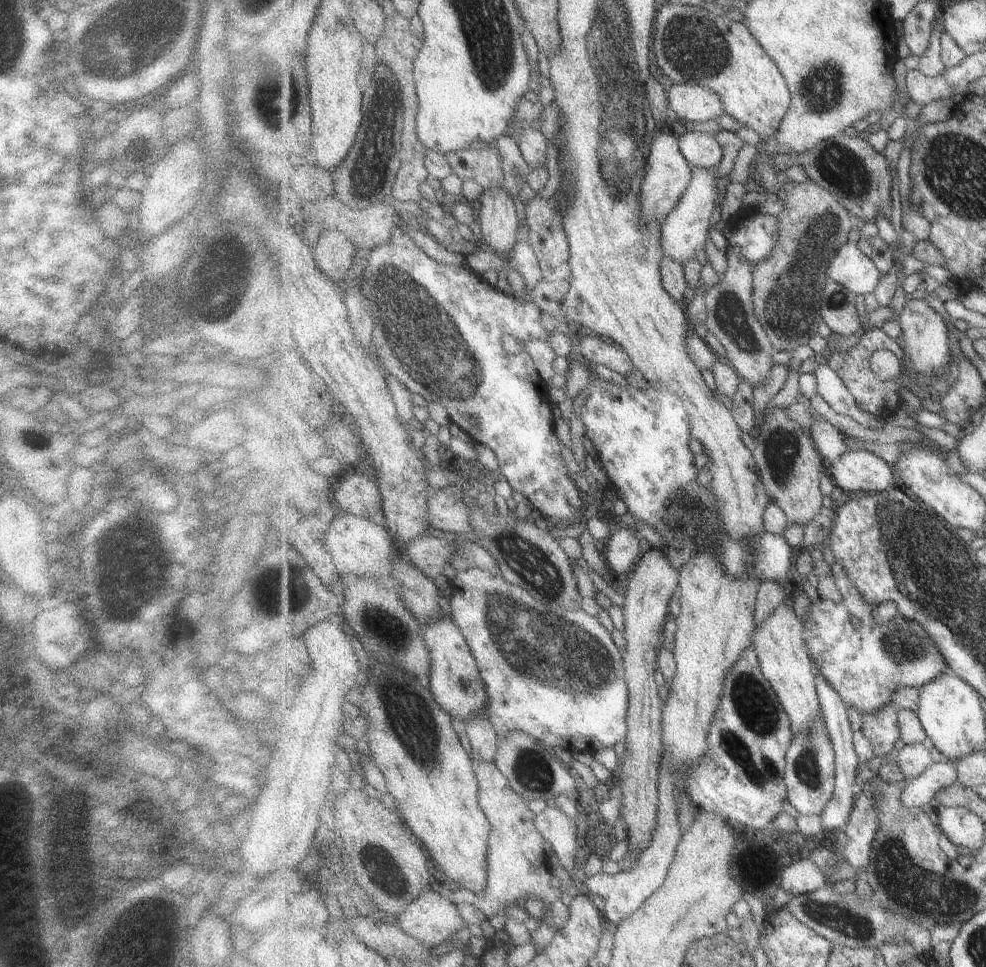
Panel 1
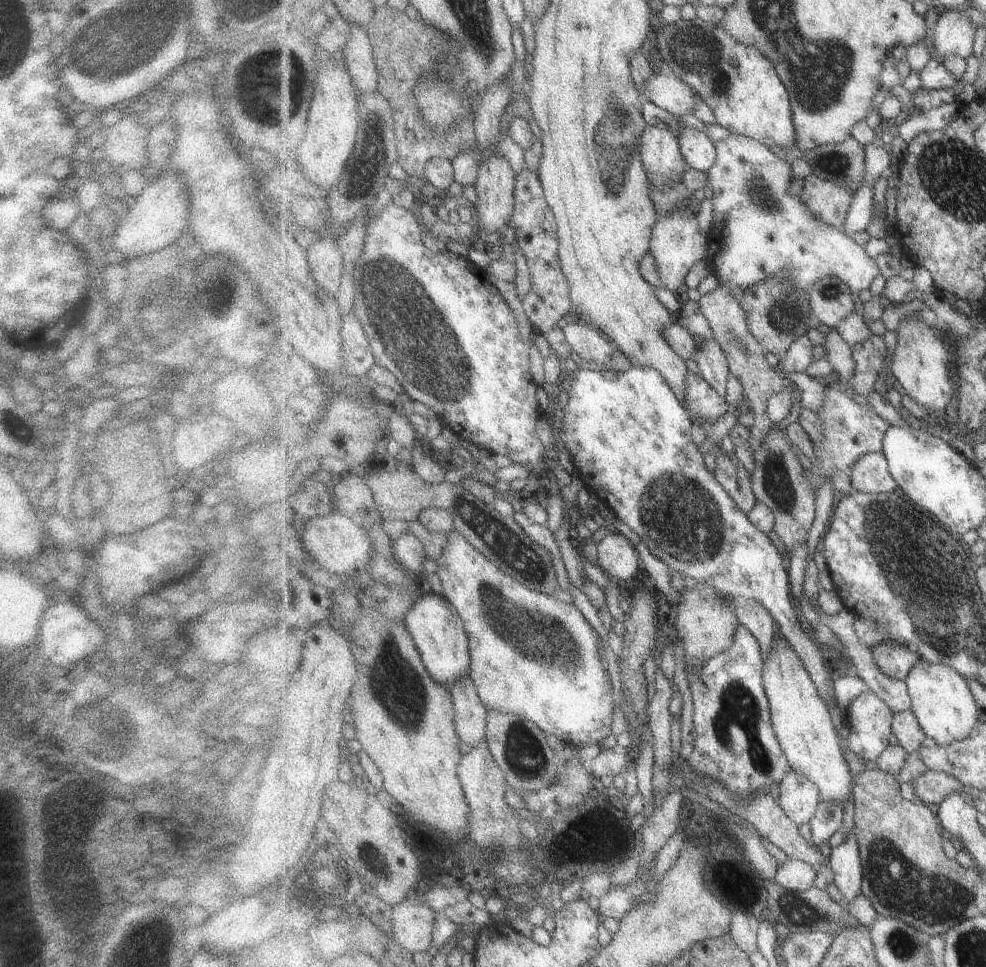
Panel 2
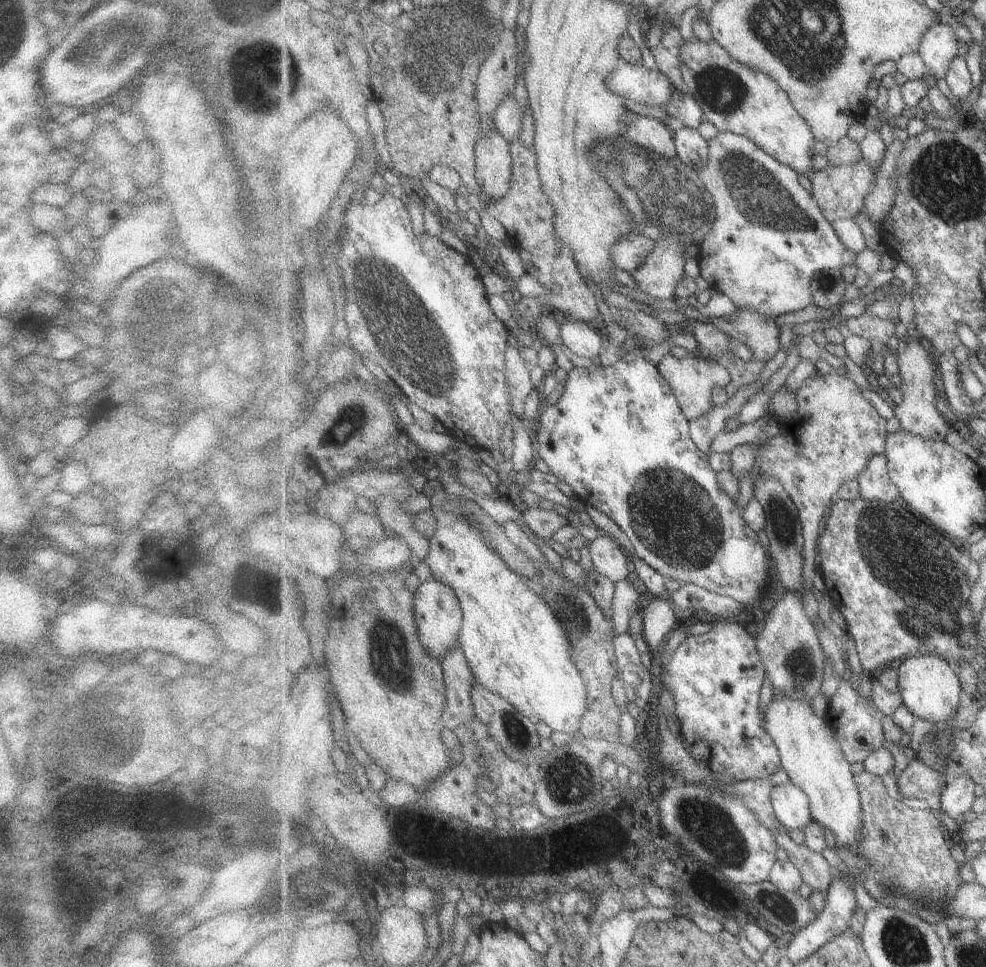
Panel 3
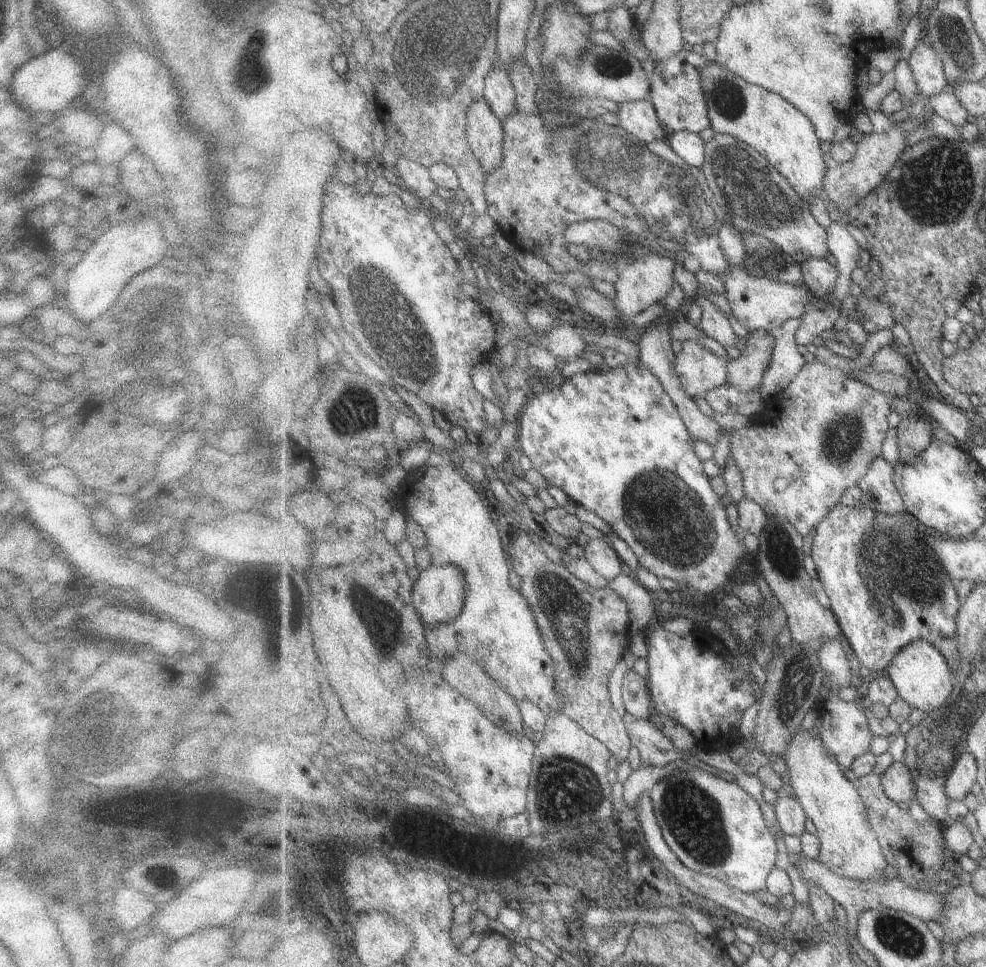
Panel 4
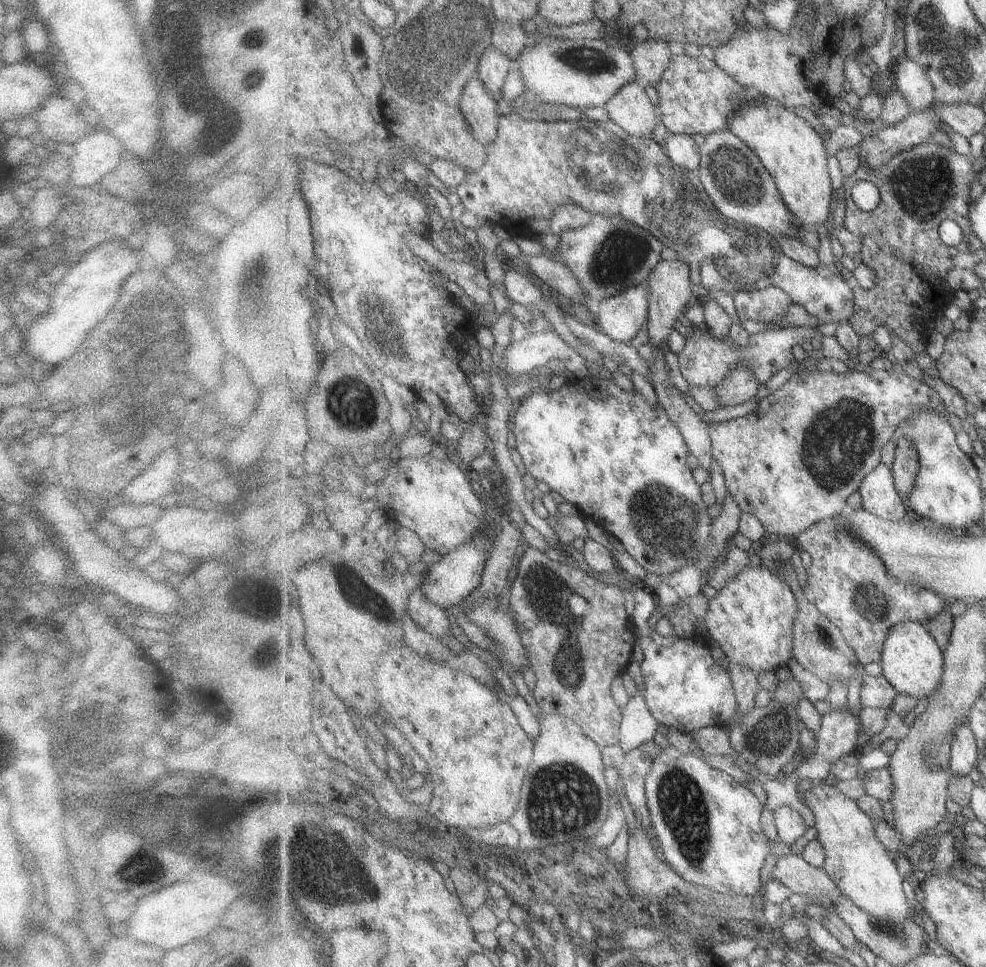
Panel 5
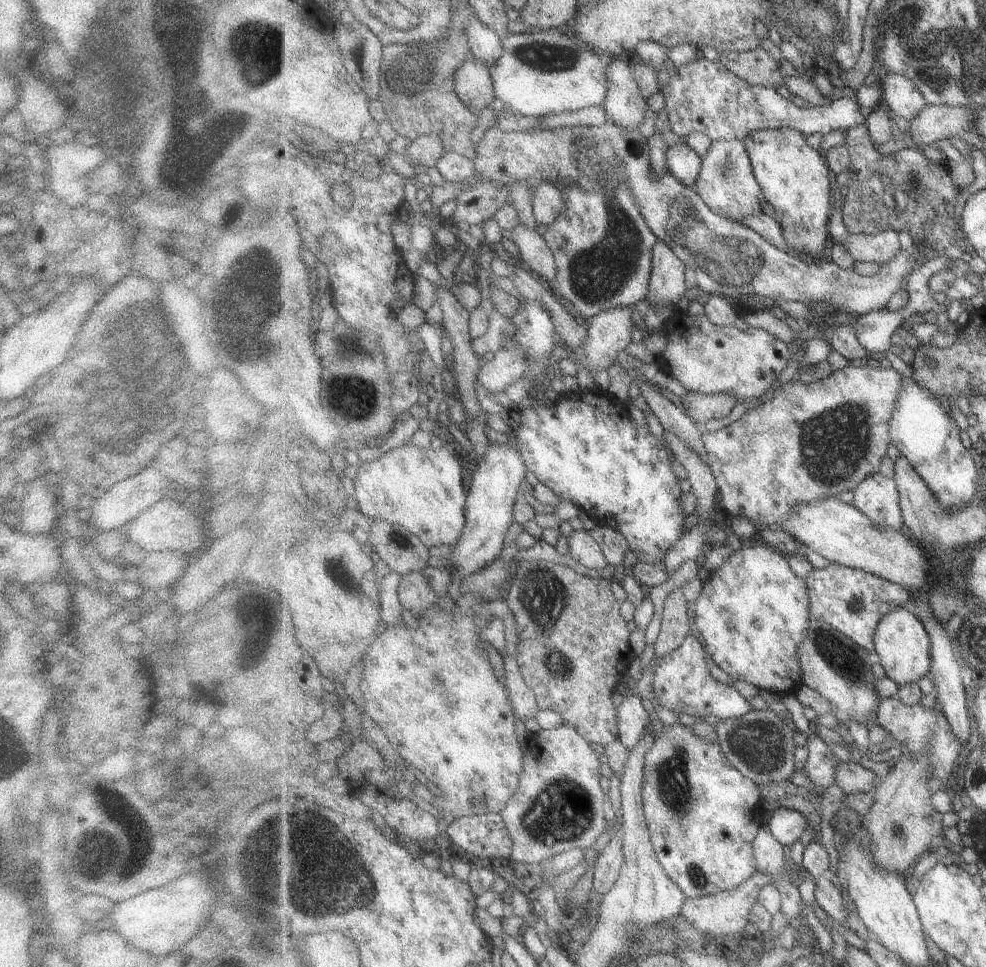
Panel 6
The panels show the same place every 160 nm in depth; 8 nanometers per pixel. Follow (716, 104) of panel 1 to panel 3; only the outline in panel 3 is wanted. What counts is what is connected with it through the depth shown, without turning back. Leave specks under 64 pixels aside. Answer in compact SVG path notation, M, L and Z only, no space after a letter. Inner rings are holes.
M625 60L609 74L608 88L625 100L660 108L673 99L673 82L665 74Z

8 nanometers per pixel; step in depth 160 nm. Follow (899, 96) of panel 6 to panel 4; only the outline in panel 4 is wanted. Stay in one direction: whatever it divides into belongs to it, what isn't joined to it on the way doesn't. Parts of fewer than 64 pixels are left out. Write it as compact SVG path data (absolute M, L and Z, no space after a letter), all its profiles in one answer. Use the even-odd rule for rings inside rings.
M922 38L906 56L915 76L920 97L929 98L947 90L947 76L941 56Z

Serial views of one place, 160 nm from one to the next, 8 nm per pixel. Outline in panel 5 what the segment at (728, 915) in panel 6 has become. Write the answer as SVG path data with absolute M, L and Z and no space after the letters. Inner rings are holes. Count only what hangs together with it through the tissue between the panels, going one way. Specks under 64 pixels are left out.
M788 853L780 856L768 880L781 882L792 893L807 897L817 896L817 898L827 900L828 904L846 897L822 867L811 866L801 855L797 856L797 854Z

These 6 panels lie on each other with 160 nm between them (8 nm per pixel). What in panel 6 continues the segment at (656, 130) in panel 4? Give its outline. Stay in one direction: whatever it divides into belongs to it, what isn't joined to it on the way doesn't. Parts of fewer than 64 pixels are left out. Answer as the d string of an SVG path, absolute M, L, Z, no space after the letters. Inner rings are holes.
M611 58L608 67L609 93L602 105L610 122L636 131L645 120L649 106L634 78L634 69L627 62Z

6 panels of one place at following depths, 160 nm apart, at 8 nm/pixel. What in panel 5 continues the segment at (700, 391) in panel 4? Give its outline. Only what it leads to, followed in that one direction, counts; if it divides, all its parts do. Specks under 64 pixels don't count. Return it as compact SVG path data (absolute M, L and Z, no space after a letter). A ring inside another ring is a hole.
M793 326L780 330L769 329L751 334L743 347L735 343L730 336L716 338L705 329L705 332L686 335L687 344L677 355L678 366L689 386L715 389L737 366L751 368L753 376L757 376L757 380L764 386L771 376L775 376L777 372L790 367L796 361L793 357L793 346L803 344L814 336L817 336L820 342L824 337L815 327Z

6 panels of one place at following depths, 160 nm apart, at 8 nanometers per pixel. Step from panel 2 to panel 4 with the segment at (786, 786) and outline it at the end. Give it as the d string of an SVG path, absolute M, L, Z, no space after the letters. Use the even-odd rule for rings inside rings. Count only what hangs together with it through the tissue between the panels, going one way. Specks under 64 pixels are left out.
M778 796L773 806L783 835L802 837L806 833L805 822L807 822L808 815L797 798Z

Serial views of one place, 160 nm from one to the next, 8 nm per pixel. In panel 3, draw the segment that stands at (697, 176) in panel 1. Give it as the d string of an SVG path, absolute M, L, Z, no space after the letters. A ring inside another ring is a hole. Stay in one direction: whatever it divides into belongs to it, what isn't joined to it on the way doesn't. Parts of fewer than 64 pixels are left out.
M663 237L657 241L653 252L650 252L643 265L639 266L635 272L631 272L635 282L637 282L637 288L634 290L639 290L655 300L676 299L675 288L686 276L685 264L687 264L688 260L685 260L685 250L687 250L687 247L688 244L675 242L675 240L671 240L669 237Z

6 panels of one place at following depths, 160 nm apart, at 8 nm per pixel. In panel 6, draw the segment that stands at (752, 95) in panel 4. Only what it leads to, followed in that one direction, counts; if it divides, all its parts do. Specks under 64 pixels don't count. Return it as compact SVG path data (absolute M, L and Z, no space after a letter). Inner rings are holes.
M759 130L745 141L755 178L765 201L775 210L775 220L783 228L783 238L801 259L819 262L830 246L829 222L836 199L833 173L821 151L809 146L799 130Z

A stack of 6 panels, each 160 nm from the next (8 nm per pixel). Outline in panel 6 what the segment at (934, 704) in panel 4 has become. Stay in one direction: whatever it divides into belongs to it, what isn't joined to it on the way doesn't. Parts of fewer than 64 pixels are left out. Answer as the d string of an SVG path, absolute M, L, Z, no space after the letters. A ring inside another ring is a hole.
M897 606L881 618L875 637L875 652L879 654L880 664L886 676L900 686L918 682L923 676L929 677L932 671L932 642L922 622L917 620L911 606Z

